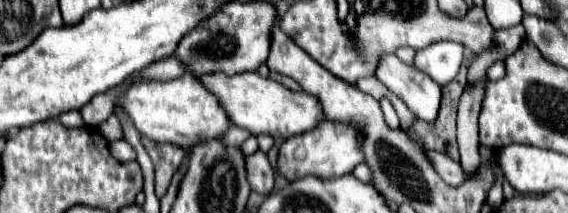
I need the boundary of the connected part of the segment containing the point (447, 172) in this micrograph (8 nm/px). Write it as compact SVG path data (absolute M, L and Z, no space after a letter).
M429 150L429 158L433 158L433 166L437 166L437 172L441 174L441 178L445 182L449 182L451 186L461 186L461 184L473 180L473 176L475 176L475 174L467 174L459 162L451 160L449 156L445 156L441 152Z

